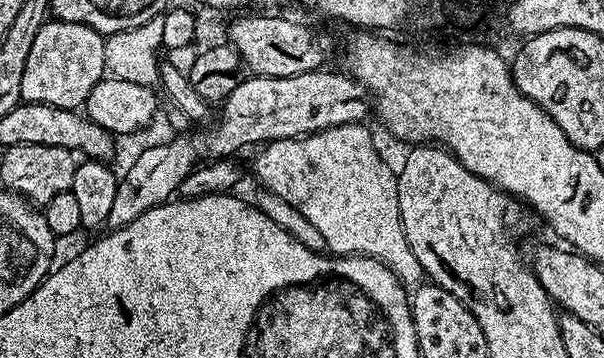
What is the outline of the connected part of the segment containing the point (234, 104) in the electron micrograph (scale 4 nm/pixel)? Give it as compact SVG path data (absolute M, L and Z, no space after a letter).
M316 70L297 74L289 78L273 78L272 76L248 75L240 80L237 90L229 94L226 100L222 101L219 112L219 121L216 124L208 123L206 126L199 126L196 130L188 130L182 134L172 135L172 140L164 144L155 144L147 148L127 168L127 173L119 176L117 195L113 206L109 210L109 218L106 227L114 230L129 226L133 218L141 218L145 210L156 208L159 204L166 204L177 193L181 182L185 182L187 175L200 162L210 162L222 158L231 158L242 150L246 144L266 145L268 141L277 139L297 139L301 136L312 135L317 131L323 131L327 127L345 126L346 124L358 124L366 121L367 112L369 116L369 93L363 85L358 84L346 74L334 76L328 70Z

